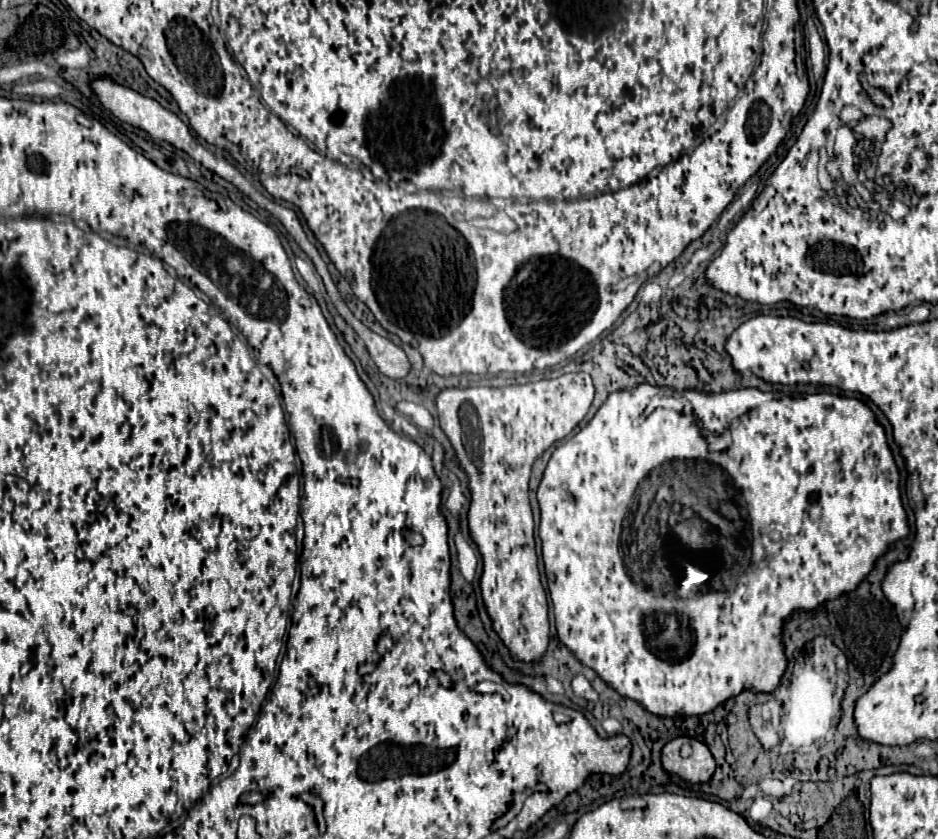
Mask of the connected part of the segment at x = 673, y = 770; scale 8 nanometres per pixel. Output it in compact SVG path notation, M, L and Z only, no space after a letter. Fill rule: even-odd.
M675 738L669 744L665 744L661 762L668 774L679 776L691 784L705 783L715 772L715 760L713 760L709 748L705 744L701 744L697 740L689 740L689 738ZM685 742L689 742L693 748L689 758L681 756L681 746Z

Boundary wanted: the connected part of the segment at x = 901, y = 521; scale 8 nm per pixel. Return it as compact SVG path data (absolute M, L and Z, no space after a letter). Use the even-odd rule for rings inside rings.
M641 384L633 392L621 390L609 394L593 420L555 448L537 490L545 574L559 640L585 666L595 670L621 696L641 702L655 716L707 714L745 688L753 692L775 690L787 668L781 644L783 620L793 610L813 610L825 600L855 590L887 546L909 534L909 524L899 492L899 470L889 450L885 430L875 422L873 412L861 400L835 394L791 398L781 392L759 392L757 388L721 394L689 390L687 398L693 404L691 416L667 408L657 408L645 416L645 408L655 392L657 388ZM735 418L739 418L739 426L731 430L733 446L725 454L709 454L707 440L699 430L707 428L723 434ZM699 458L715 458L719 466L727 468L747 502L753 534L751 568L739 578L735 588L725 592L707 592L693 600L665 600L631 582L620 547L622 524L637 484L653 468L667 460ZM771 532L781 532L781 540L771 540ZM673 610L687 614L695 632L695 644L689 656L679 662L661 660L649 650L645 640L645 618L655 612Z

